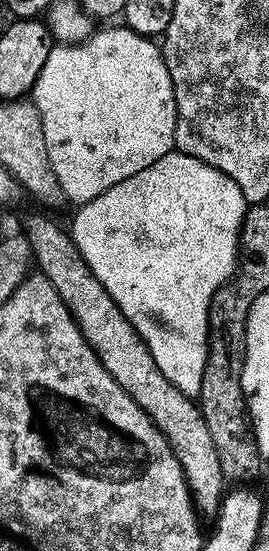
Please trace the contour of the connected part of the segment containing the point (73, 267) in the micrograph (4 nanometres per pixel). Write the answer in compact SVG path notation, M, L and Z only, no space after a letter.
M41 215L45 216L27 217L23 228L23 235L29 239L33 251L36 271L46 276L51 286L55 286L55 294L63 298L63 306L67 306L71 318L75 318L83 338L91 350L95 350L107 374L111 374L111 378L115 378L115 382L127 390L130 398L165 435L175 458L179 458L179 464L183 466L185 481L198 513L205 518L216 517L221 497L227 491L227 481L219 466L219 454L215 454L215 442L207 431L207 422L203 422L198 401L184 396L174 384L163 378L163 372L155 366L155 360L151 358L151 352L147 350L141 335L131 326L131 322L127 322L123 310L115 306L103 282L99 282L99 278L91 274L87 262L83 262L72 235L66 229L64 232L49 217L52 215Z

